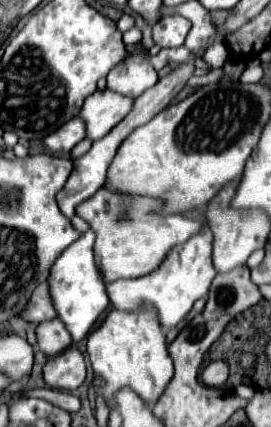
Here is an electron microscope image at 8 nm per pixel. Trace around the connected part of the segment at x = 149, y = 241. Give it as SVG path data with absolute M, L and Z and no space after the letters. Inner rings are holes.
M100 188L92 200L76 206L76 214L86 220L90 230L96 234L94 256L106 284L120 278L138 278L152 272L166 258L166 252L170 252L172 246L186 242L202 228L196 220L186 220L180 214L156 216L154 210L160 206L160 200L136 196L128 198L122 194L112 194L106 188Z

